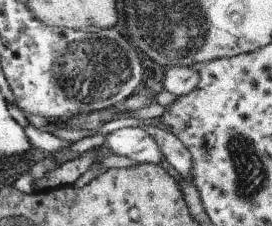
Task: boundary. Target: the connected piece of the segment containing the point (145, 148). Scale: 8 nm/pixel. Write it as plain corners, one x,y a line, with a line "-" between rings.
141,128
118,129
102,143
108,152
144,164
162,164
164,155
148,132

